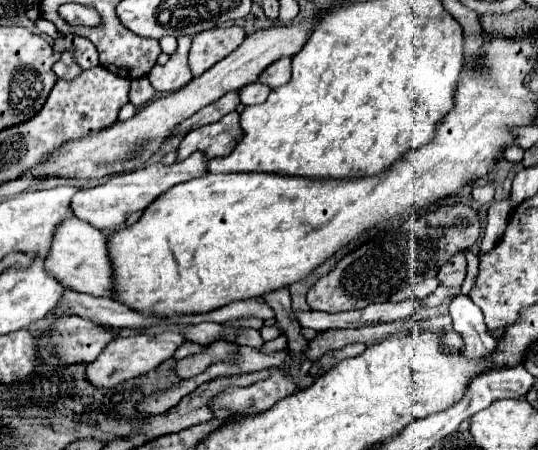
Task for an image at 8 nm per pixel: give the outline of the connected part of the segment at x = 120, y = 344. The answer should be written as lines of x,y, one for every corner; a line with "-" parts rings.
162,332
162,334
138,334
138,336
130,336
130,338
112,338
110,344
106,344
106,348
100,352
100,356
88,364
86,368
86,380
90,380
90,384
98,386
98,388
114,388
116,384
136,378
140,374
146,374
150,370
154,370
158,364
162,364
164,360
168,360
176,348
184,342
184,338
176,332

